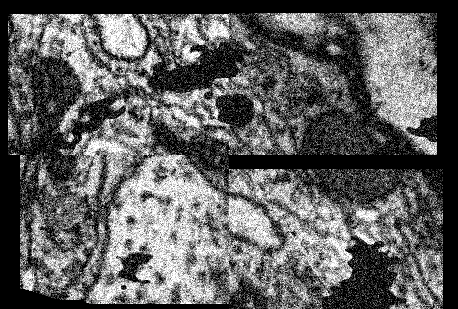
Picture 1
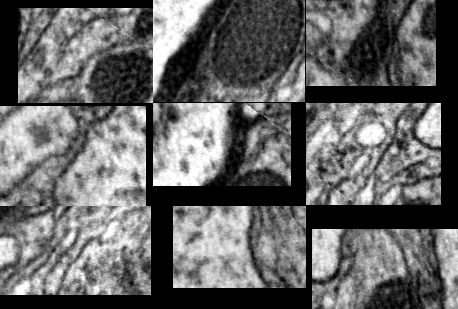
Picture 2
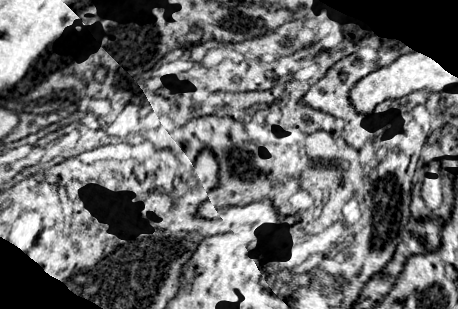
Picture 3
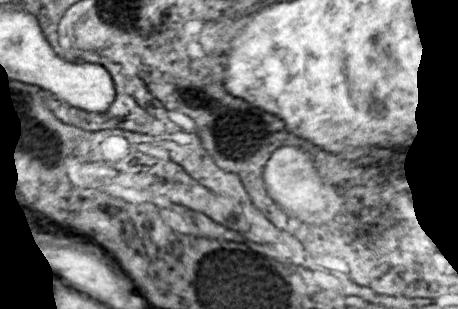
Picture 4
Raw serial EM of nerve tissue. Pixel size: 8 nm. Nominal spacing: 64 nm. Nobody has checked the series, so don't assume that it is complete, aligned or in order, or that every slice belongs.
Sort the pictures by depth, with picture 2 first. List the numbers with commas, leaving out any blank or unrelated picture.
2, 4, 1, 3

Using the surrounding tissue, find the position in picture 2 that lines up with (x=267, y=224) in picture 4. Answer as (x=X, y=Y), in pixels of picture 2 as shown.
(x=25, y=94)

